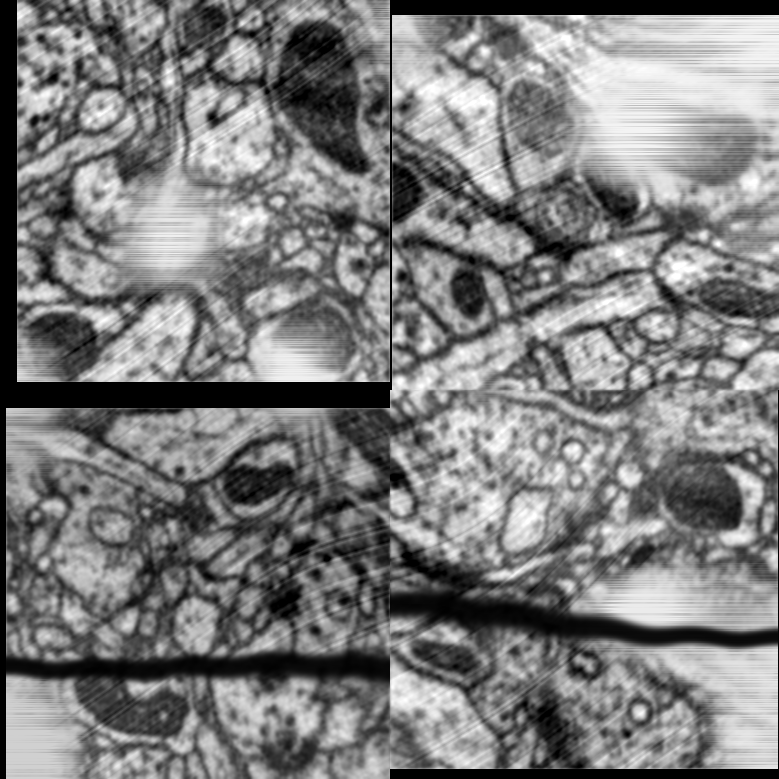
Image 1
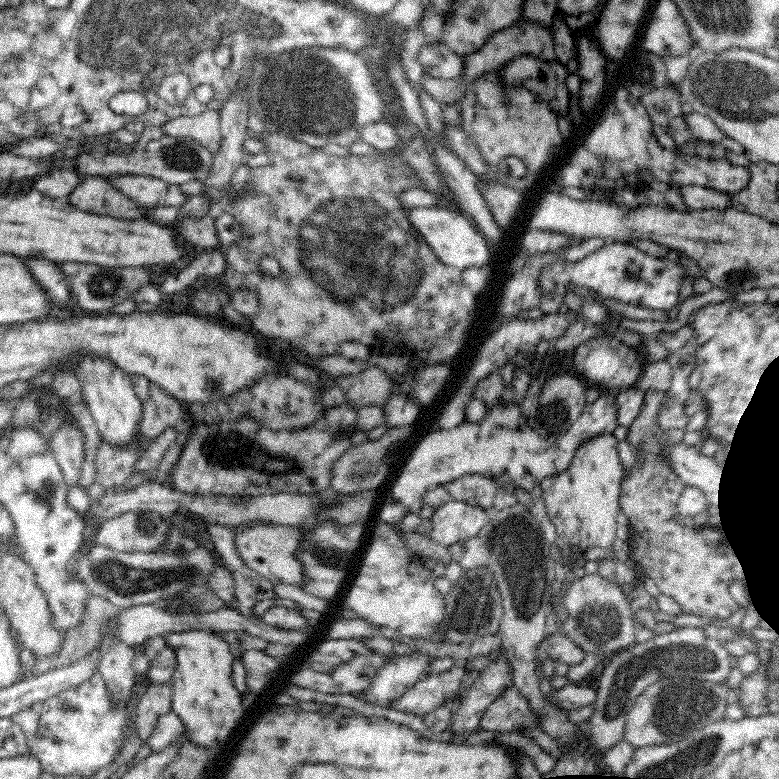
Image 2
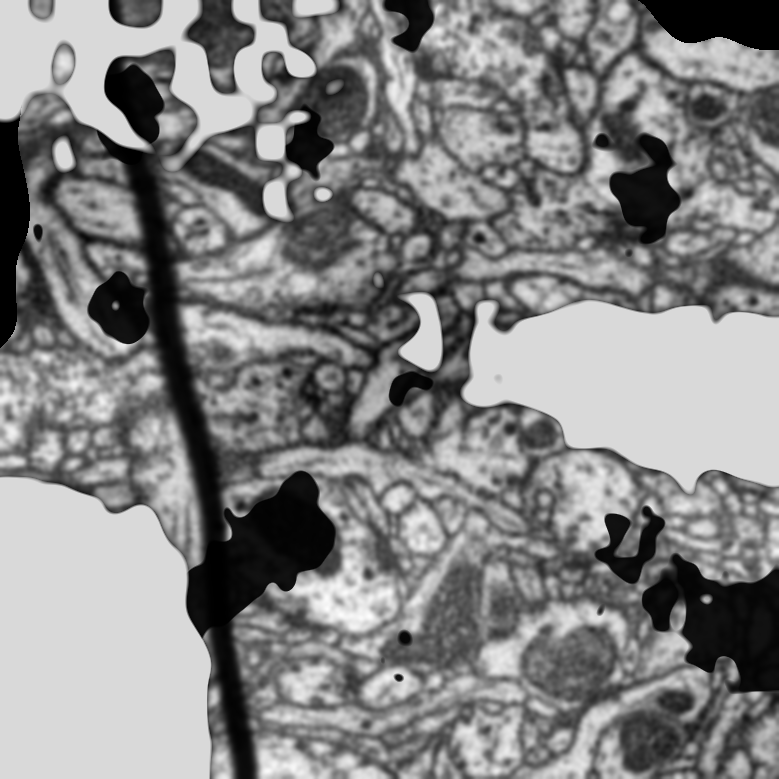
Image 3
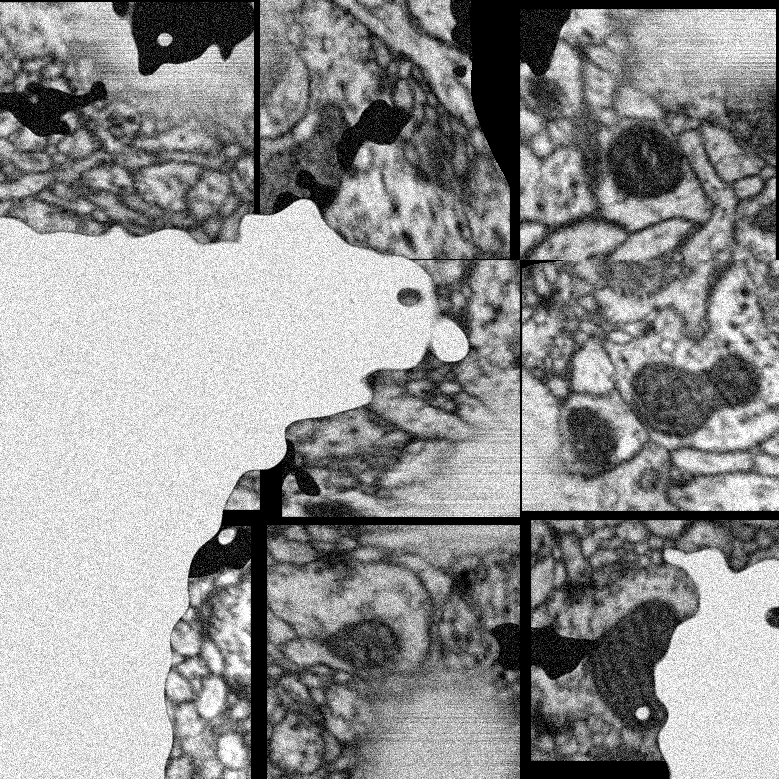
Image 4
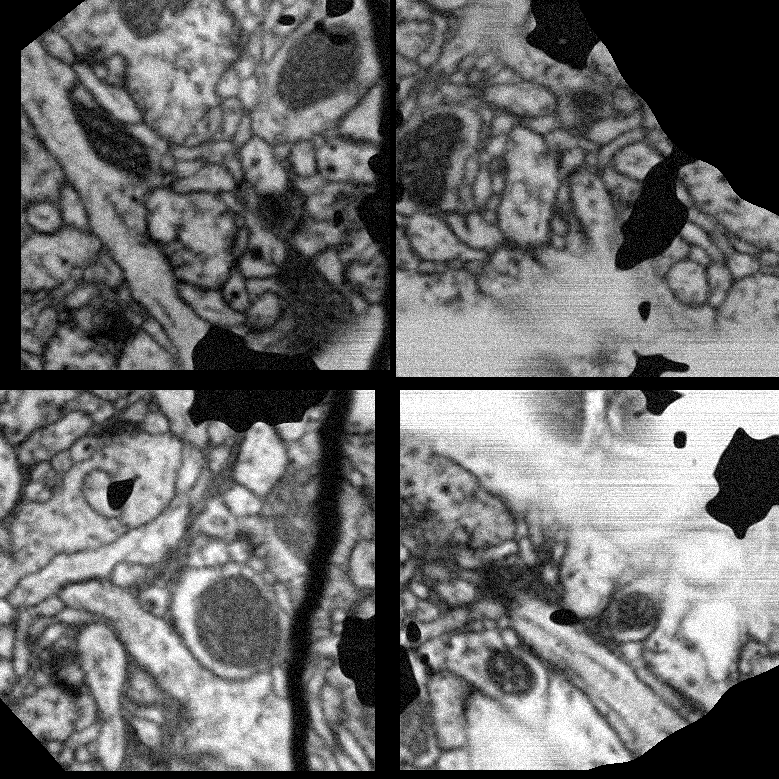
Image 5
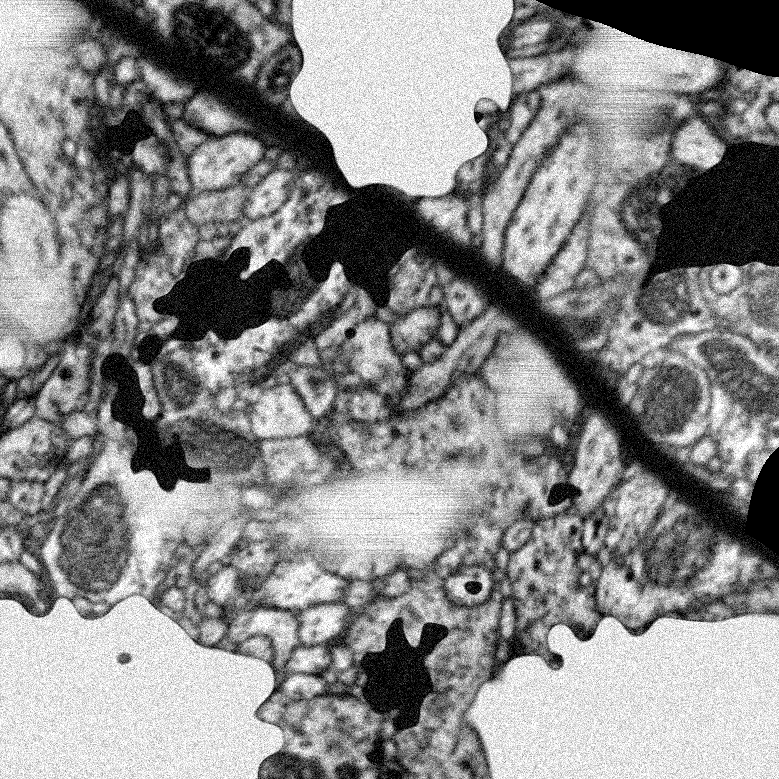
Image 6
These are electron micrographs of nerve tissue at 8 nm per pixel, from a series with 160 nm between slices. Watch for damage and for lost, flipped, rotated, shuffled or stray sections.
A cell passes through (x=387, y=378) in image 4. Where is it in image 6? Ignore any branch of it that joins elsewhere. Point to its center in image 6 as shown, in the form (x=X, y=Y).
(x=412, y=332)

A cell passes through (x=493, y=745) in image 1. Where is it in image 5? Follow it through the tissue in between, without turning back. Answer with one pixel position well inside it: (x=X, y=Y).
(x=588, y=751)

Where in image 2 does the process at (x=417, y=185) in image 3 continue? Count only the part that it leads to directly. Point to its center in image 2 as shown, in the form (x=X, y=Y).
(x=740, y=251)

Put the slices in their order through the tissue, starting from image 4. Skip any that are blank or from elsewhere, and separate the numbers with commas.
4, 6, 3, 2, 5, 1

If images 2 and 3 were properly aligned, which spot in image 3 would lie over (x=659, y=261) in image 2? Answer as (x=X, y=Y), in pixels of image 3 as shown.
(x=659, y=300)

